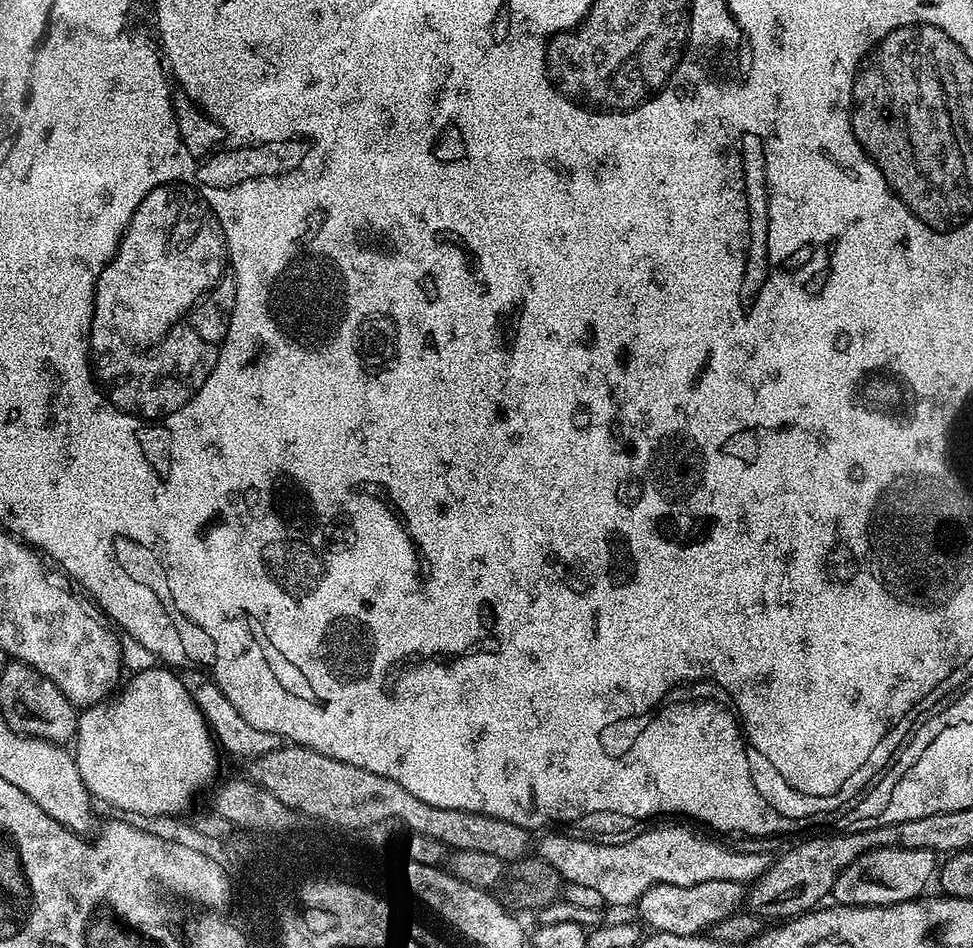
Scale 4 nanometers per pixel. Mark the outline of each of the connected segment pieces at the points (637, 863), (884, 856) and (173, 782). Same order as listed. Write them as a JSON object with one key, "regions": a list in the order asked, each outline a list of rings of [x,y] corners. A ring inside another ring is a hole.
{"regions":[[[[652,826],[649,830],[641,830],[638,834],[638,838],[630,838],[630,842],[622,842],[621,844],[599,844],[593,840],[584,840],[581,836],[570,836],[567,834],[544,834],[541,840],[538,840],[538,848],[540,844],[540,849],[538,849],[538,855],[541,860],[544,860],[550,866],[554,866],[554,870],[558,870],[561,881],[567,882],[569,884],[577,884],[578,886],[591,886],[592,889],[598,890],[598,894],[602,894],[605,905],[611,906],[611,904],[628,904],[628,906],[635,905],[636,901],[641,900],[650,889],[656,884],[669,884],[670,886],[698,886],[702,882],[751,882],[757,880],[758,877],[767,870],[770,860],[769,857],[764,857],[760,852],[752,852],[756,850],[741,850],[736,846],[729,846],[724,842],[717,842],[712,838],[705,838],[703,835],[695,836],[691,832],[693,829],[688,828],[656,828],[660,826]]],[[[875,848],[862,854],[838,878],[834,889],[836,904],[850,906],[890,906],[917,899],[938,872],[937,853],[930,850]]],[[[157,666],[150,670],[137,672],[131,677],[132,681],[128,685],[125,683],[111,698],[91,704],[83,709],[76,718],[76,735],[74,737],[74,755],[78,774],[82,774],[82,782],[86,782],[86,790],[97,801],[109,804],[112,808],[121,808],[124,812],[133,812],[136,816],[176,816],[179,812],[184,812],[192,804],[192,799],[207,786],[217,779],[216,771],[220,768],[220,756],[216,740],[213,739],[209,731],[208,722],[202,710],[199,709],[193,696],[193,689],[187,688],[176,676],[177,673],[168,666]]]]}

